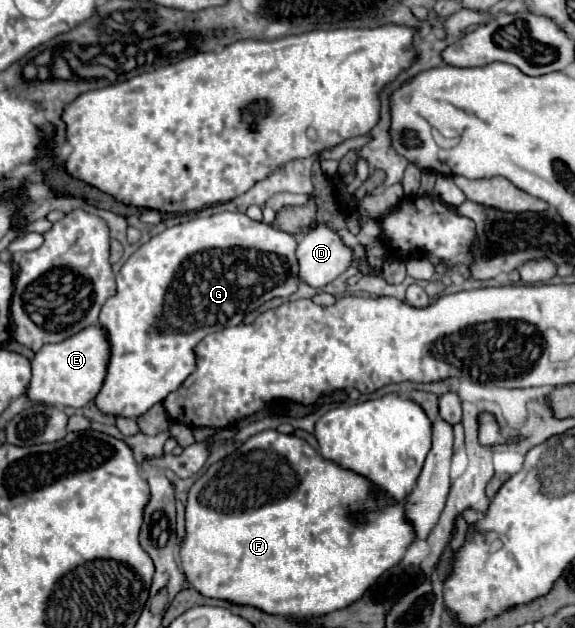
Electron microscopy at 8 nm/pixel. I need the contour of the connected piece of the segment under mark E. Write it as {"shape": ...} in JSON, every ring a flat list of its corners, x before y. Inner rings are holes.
{"shape":[[96,324,90,328,80,330,80,334,74,334,72,338,66,338,58,344,44,344,32,358,32,378,26,388,28,400,50,404,50,406,70,406,70,408,82,408,94,396,98,394,106,364,108,364,108,340,104,330,100,330]]}

